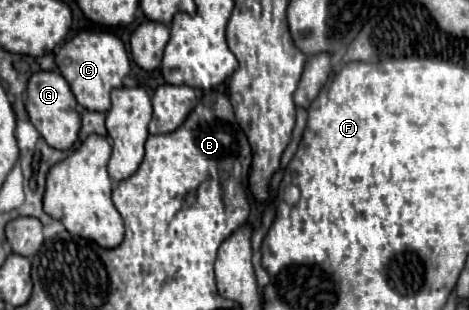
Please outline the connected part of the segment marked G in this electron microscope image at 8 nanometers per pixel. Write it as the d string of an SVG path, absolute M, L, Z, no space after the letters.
M40 71L30 77L26 111L30 115L32 125L38 129L38 133L44 137L44 141L50 147L64 151L76 143L82 121L80 121L80 113L76 109L74 93L72 93L68 81L58 71Z

